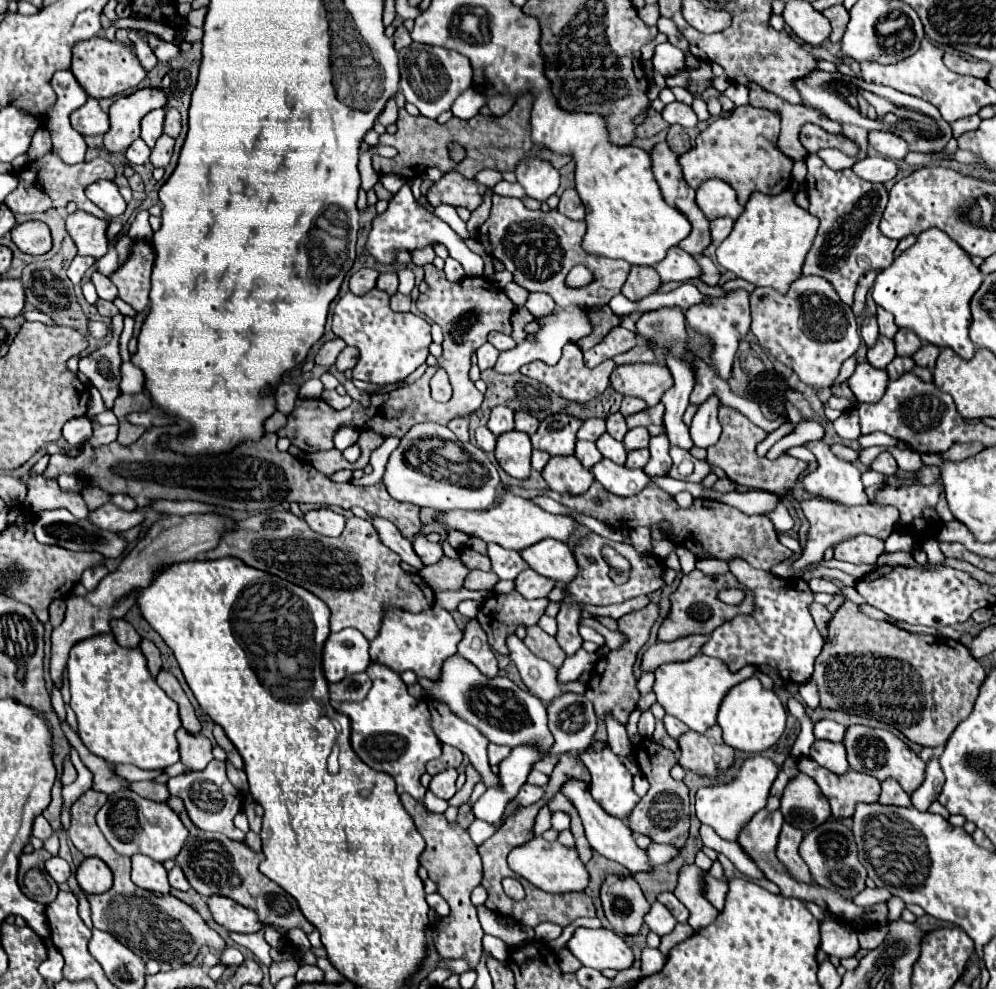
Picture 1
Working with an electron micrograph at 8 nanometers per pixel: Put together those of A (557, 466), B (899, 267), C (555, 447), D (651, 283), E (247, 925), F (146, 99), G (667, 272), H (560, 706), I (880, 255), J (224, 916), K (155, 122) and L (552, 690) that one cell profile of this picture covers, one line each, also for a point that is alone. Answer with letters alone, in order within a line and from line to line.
A
B
C
D
E J
F
G
H
I
K
L

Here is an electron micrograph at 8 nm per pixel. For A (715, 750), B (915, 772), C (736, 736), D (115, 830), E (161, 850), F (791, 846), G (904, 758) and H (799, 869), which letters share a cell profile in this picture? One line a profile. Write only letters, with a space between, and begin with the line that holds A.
A
B G
C
D E
F H

